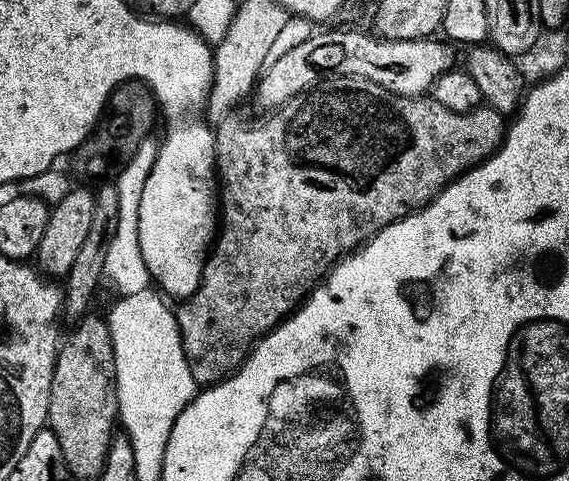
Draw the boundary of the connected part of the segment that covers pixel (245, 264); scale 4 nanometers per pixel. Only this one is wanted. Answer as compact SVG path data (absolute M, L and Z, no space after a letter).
M335 77L319 80L313 89L288 99L283 105L273 110L267 125L254 125L246 117L229 115L217 123L214 129L214 164L216 177L220 182L220 228L216 240L209 250L206 262L200 275L200 283L190 297L177 306L178 330L182 336L182 350L188 363L188 371L192 371L195 386L209 387L226 380L231 373L241 367L242 362L250 355L255 341L265 333L271 333L281 321L286 320L299 305L305 301L311 289L321 282L330 272L330 266L347 253L363 246L379 229L407 217L416 209L423 209L446 185L455 181L462 173L474 168L481 161L486 161L502 145L506 136L507 122L503 114L496 112L483 103L469 113L448 111L448 107L436 103L433 96L405 97L392 91L384 91L376 83L359 77Z

